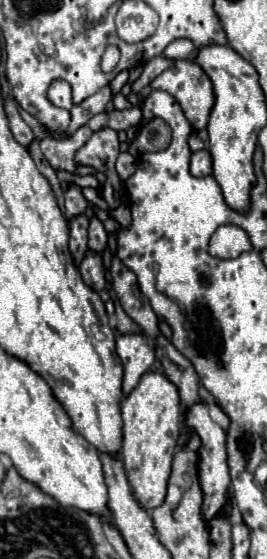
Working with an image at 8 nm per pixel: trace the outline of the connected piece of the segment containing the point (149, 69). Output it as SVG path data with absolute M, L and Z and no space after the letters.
M156 56L156 58L148 60L148 62L144 64L142 76L138 78L138 82L132 84L132 92L142 92L156 76L160 76L160 74L162 74L164 70L168 70L172 64L174 64L174 60L170 60L170 58L166 58L166 56Z

